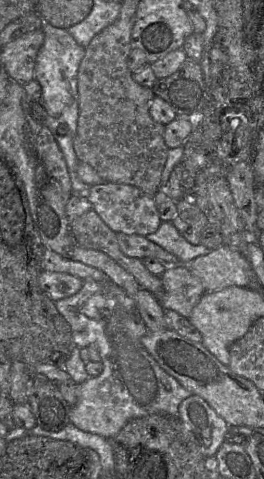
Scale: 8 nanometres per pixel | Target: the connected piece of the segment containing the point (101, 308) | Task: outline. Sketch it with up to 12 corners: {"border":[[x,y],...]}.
{"border":[[109,278],[55,305],[103,369],[70,424],[113,438],[179,416],[193,393],[142,345],[134,298]]}

